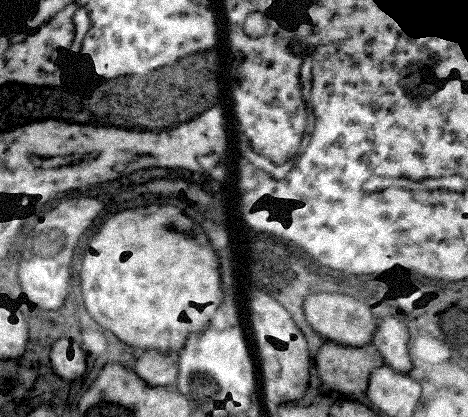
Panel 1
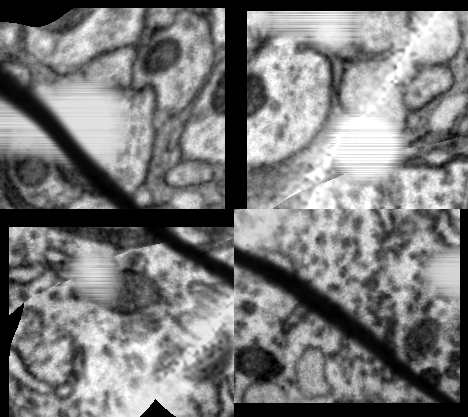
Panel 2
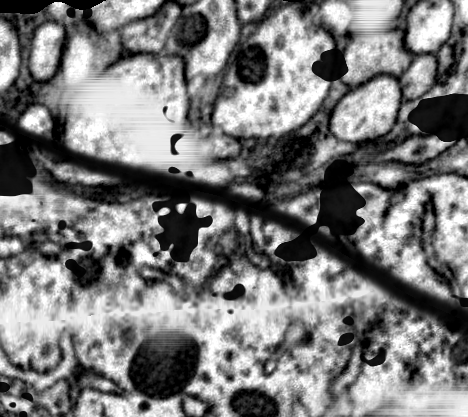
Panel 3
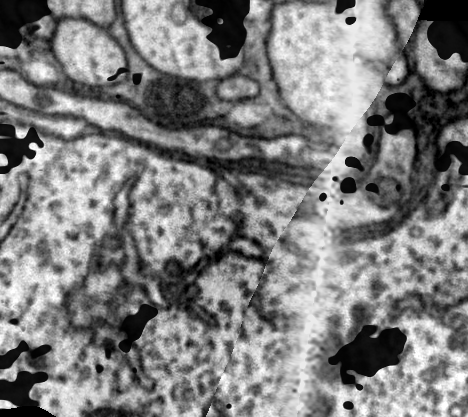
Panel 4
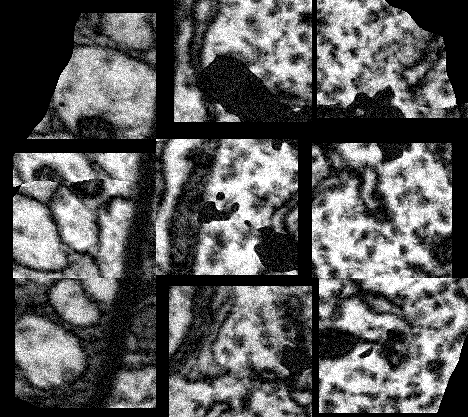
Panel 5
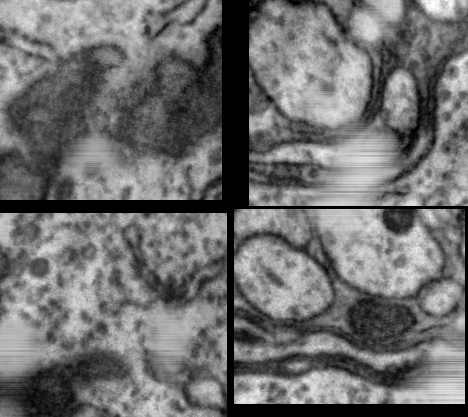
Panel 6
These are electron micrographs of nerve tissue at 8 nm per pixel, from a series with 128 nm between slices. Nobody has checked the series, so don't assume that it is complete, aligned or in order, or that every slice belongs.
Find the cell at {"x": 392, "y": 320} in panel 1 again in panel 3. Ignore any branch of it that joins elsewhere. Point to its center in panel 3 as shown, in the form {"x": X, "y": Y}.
{"x": 417, "y": 81}

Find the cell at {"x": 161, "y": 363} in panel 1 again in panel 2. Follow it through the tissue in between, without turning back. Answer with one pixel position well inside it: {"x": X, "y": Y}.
{"x": 112, "y": 70}

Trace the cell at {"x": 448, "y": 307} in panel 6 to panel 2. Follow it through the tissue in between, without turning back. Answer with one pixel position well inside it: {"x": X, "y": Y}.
{"x": 189, "y": 173}

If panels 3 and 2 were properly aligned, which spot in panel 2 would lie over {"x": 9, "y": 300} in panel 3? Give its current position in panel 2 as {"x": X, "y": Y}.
{"x": 46, "y": 313}

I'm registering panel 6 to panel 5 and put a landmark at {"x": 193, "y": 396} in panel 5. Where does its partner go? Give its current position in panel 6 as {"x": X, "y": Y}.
{"x": 438, "y": 192}

